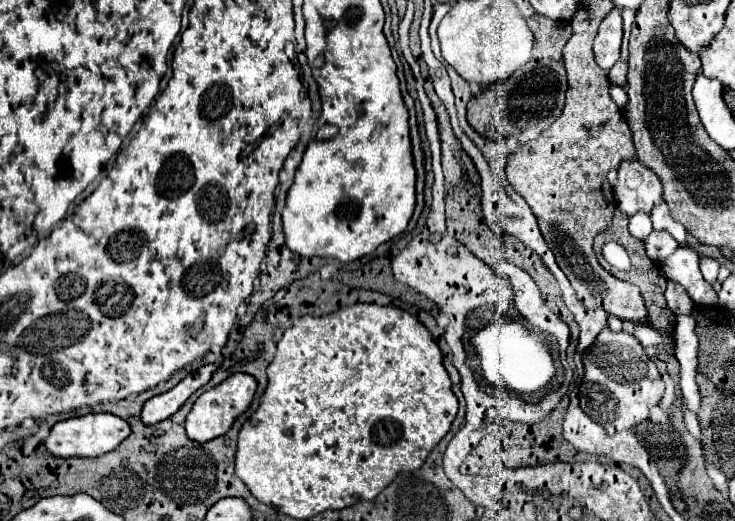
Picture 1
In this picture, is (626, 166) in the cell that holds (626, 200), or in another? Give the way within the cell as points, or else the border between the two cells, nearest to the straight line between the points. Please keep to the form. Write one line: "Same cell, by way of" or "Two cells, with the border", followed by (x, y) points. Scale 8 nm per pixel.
Same cell, by way of (622, 183)

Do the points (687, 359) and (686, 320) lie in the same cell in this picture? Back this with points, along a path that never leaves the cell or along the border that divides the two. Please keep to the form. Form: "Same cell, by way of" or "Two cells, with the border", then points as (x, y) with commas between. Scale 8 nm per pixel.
Same cell, by way of (691, 340)

